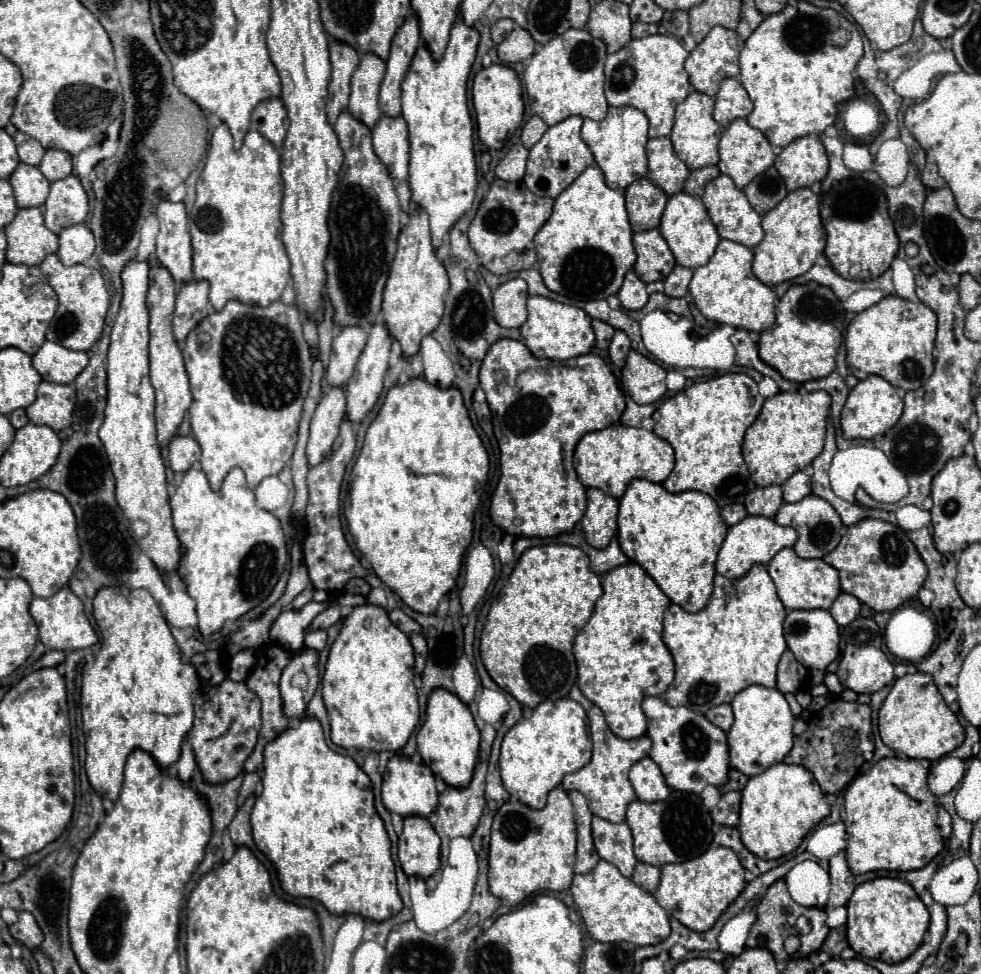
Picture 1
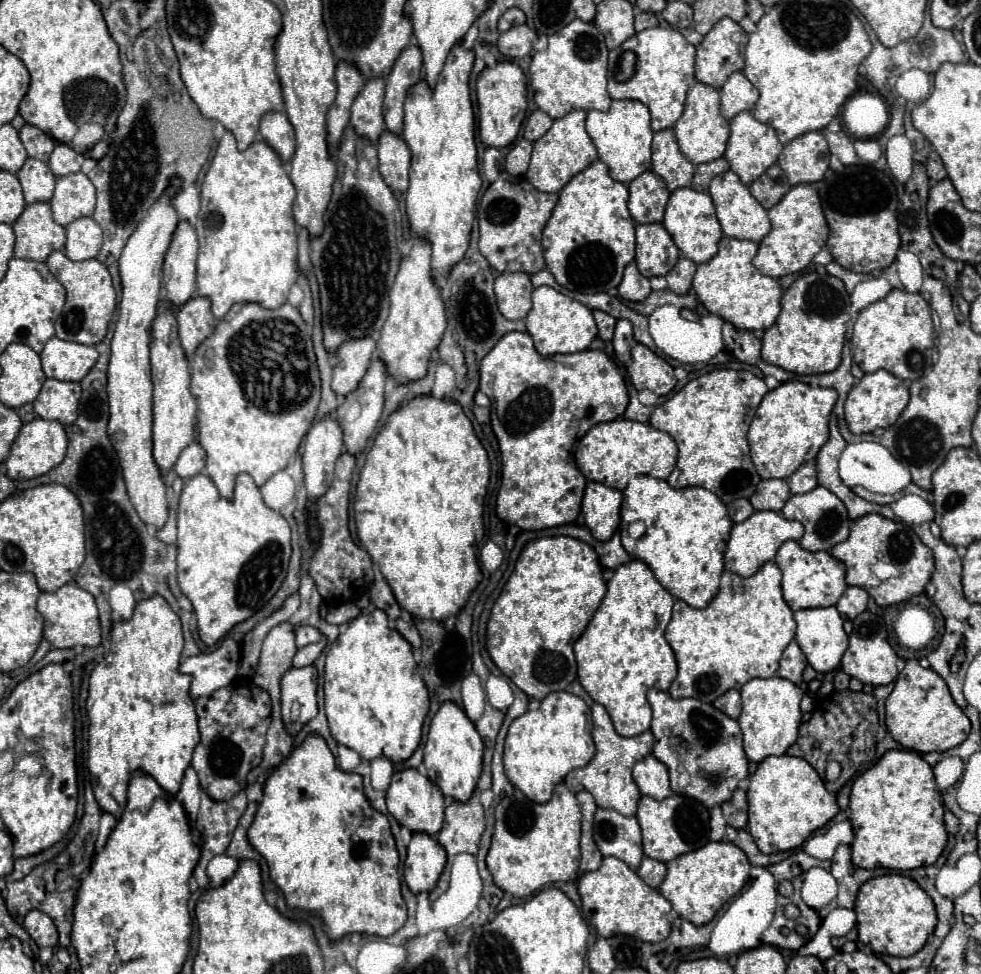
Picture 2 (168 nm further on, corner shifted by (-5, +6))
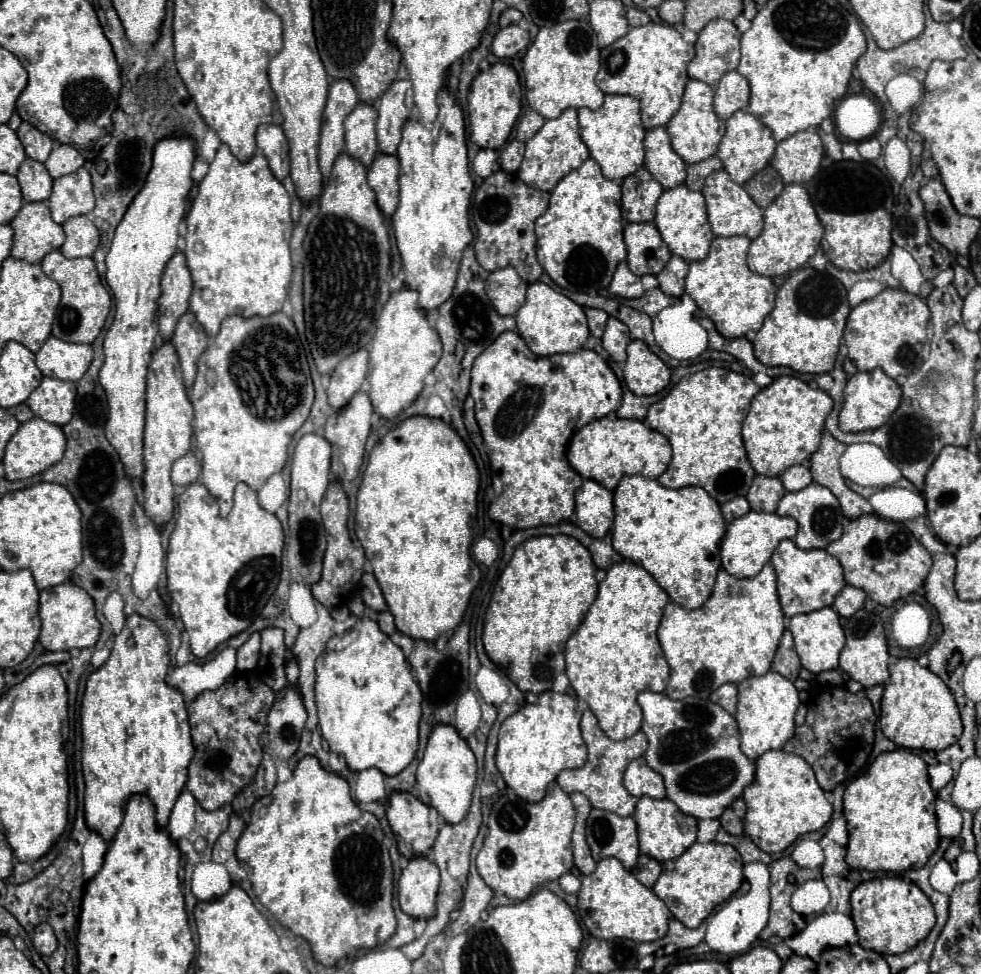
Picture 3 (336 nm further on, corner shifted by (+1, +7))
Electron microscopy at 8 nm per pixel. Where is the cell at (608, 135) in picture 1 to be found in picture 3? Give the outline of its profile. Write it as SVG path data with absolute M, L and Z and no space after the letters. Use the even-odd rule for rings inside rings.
M606 94L604 104L598 110L578 108L580 136L588 146L590 158L594 158L602 174L610 180L622 180L634 174L644 164L644 126L640 120L640 102L632 96Z

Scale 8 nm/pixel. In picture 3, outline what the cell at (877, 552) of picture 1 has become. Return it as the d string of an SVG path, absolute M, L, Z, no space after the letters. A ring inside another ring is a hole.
M866 514L850 520L842 538L826 548L828 554L840 560L846 584L866 590L866 594L884 606L916 592L932 568L928 550L914 538L902 522L890 522L876 514Z

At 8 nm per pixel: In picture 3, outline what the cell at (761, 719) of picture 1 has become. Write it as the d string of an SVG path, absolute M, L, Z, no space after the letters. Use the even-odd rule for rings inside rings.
M768 672L764 676L750 676L738 684L738 712L736 722L740 728L740 746L742 752L756 760L768 750L780 750L792 736L794 736L794 716L800 706L798 690L788 680L782 678L778 672Z

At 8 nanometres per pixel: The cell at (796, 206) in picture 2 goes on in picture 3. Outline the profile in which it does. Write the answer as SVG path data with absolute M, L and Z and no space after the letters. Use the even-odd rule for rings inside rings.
M786 184L784 192L764 210L764 230L748 248L748 266L752 272L768 278L790 274L818 252L822 234L824 228L806 188L801 184Z

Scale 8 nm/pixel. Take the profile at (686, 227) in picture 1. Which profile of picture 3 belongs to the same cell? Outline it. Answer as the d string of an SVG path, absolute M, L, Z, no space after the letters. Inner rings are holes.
M684 184L676 186L672 190L664 190L662 198L658 200L658 232L662 234L662 240L666 246L670 246L670 252L684 258L684 260L704 260L710 248L710 242L714 238L710 224L708 224L708 214L706 214L706 204L702 192L690 190Z

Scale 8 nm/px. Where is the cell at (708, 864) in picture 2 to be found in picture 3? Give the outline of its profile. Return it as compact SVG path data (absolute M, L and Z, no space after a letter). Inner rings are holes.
M694 842L686 854L662 864L662 874L652 890L658 898L662 898L662 902L666 902L674 918L688 928L698 928L716 906L728 900L742 886L742 868L742 858L732 846L720 842Z

